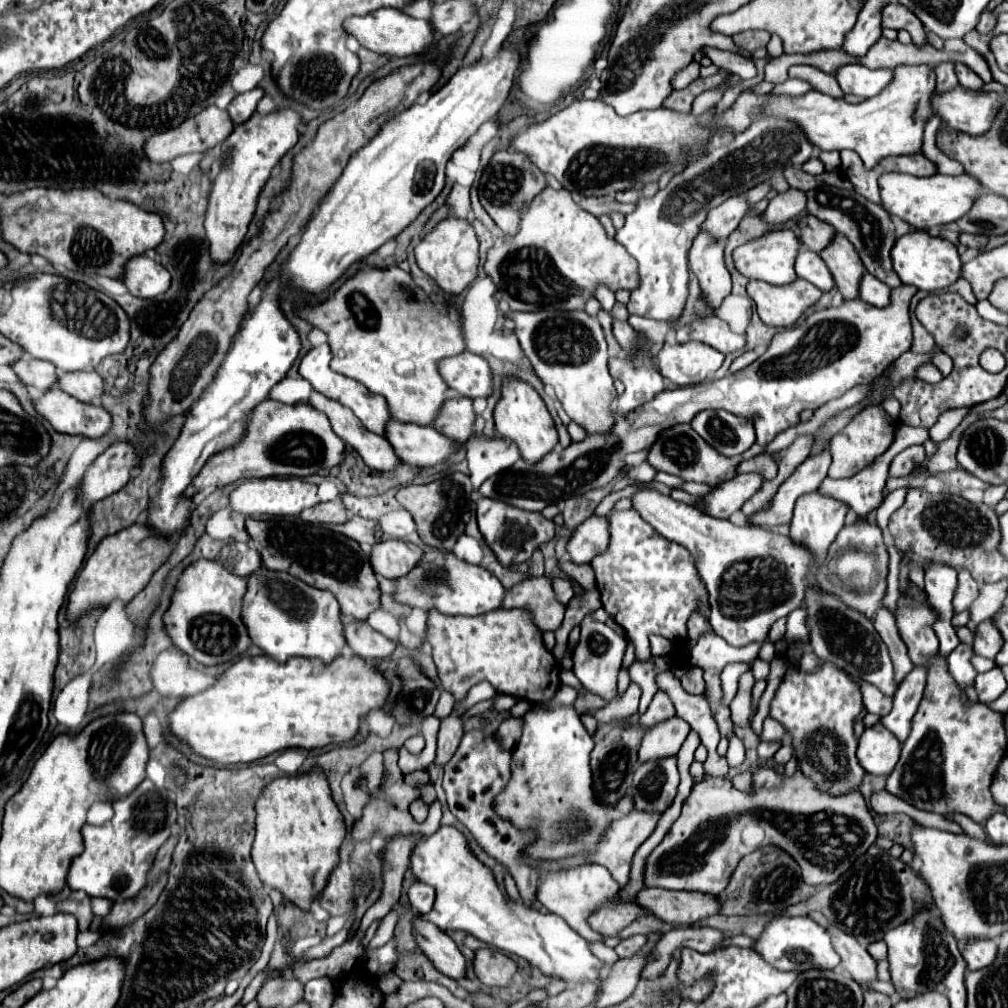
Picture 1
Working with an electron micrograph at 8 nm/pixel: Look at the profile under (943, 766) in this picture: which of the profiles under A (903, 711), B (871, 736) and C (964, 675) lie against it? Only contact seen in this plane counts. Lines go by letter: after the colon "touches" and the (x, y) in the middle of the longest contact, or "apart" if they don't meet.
A: touches (918, 703)
B: touches (897, 762)
C: touches (952, 677)

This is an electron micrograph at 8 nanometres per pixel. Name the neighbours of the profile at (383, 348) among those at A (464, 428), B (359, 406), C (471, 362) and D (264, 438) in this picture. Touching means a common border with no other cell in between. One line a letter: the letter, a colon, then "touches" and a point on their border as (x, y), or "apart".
A: touches (440, 409)
B: touches (358, 382)
C: touches (440, 373)
D: apart

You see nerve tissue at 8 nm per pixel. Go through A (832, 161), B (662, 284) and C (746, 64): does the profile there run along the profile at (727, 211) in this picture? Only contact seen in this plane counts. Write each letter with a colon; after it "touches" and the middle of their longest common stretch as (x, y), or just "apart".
A: apart
B: touches (717, 206)
C: apart

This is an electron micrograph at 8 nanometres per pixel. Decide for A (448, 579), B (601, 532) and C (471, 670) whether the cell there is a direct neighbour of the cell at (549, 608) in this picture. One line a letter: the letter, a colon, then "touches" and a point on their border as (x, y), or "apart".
A: touches (503, 598)
B: apart
C: touches (529, 613)

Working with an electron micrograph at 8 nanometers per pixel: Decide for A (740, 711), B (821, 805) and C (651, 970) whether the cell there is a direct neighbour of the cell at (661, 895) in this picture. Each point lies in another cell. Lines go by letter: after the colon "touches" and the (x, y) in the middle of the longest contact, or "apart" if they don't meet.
A: apart
B: touches (682, 889)
C: touches (687, 925)

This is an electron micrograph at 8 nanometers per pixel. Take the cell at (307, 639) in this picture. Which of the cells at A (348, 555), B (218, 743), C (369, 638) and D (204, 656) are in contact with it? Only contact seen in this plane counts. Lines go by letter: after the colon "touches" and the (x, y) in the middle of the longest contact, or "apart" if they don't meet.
A: touches (308, 584)
B: touches (302, 657)
C: touches (343, 631)
D: touches (242, 611)

